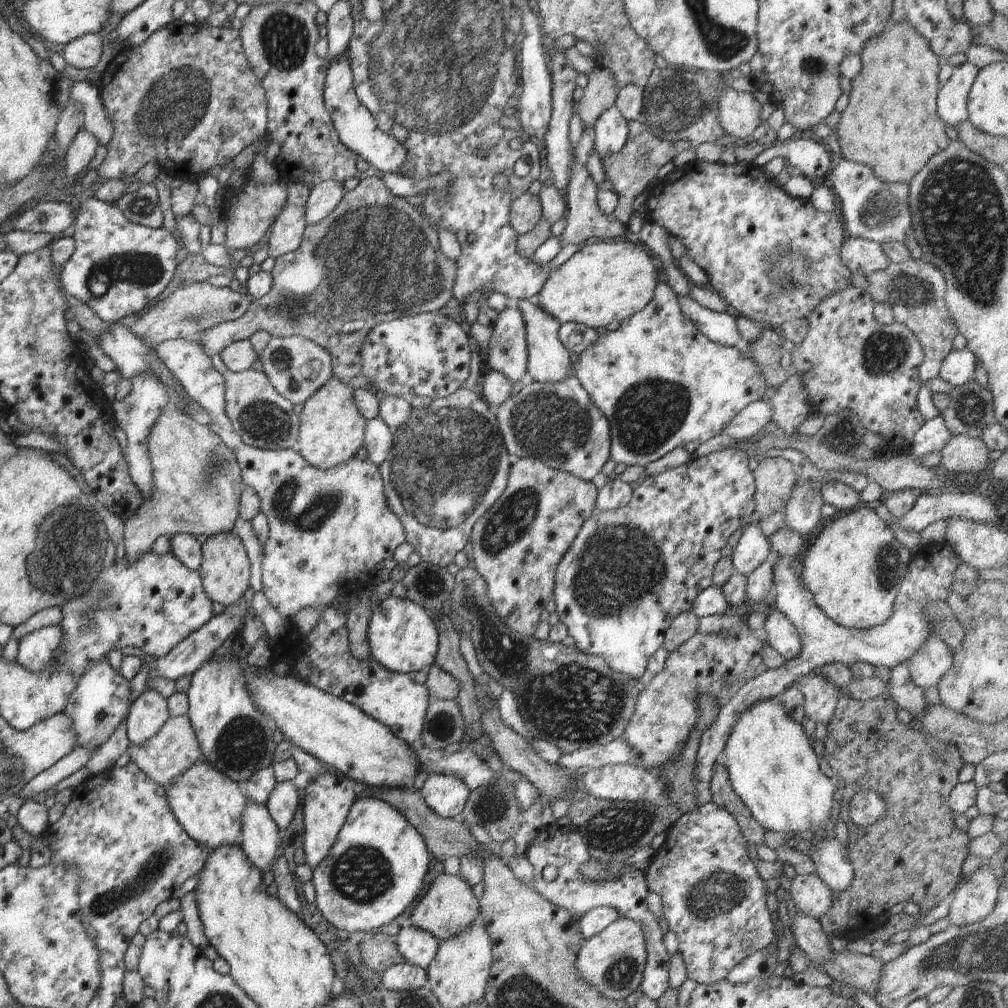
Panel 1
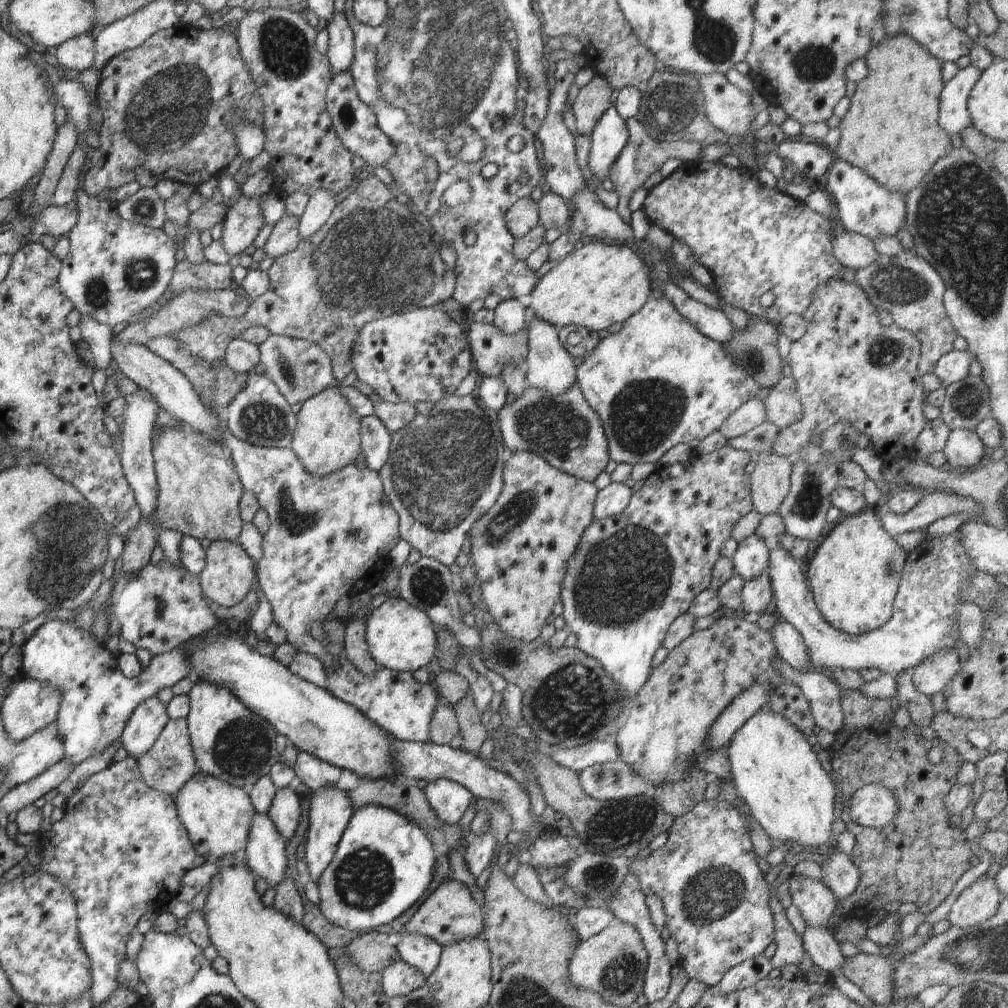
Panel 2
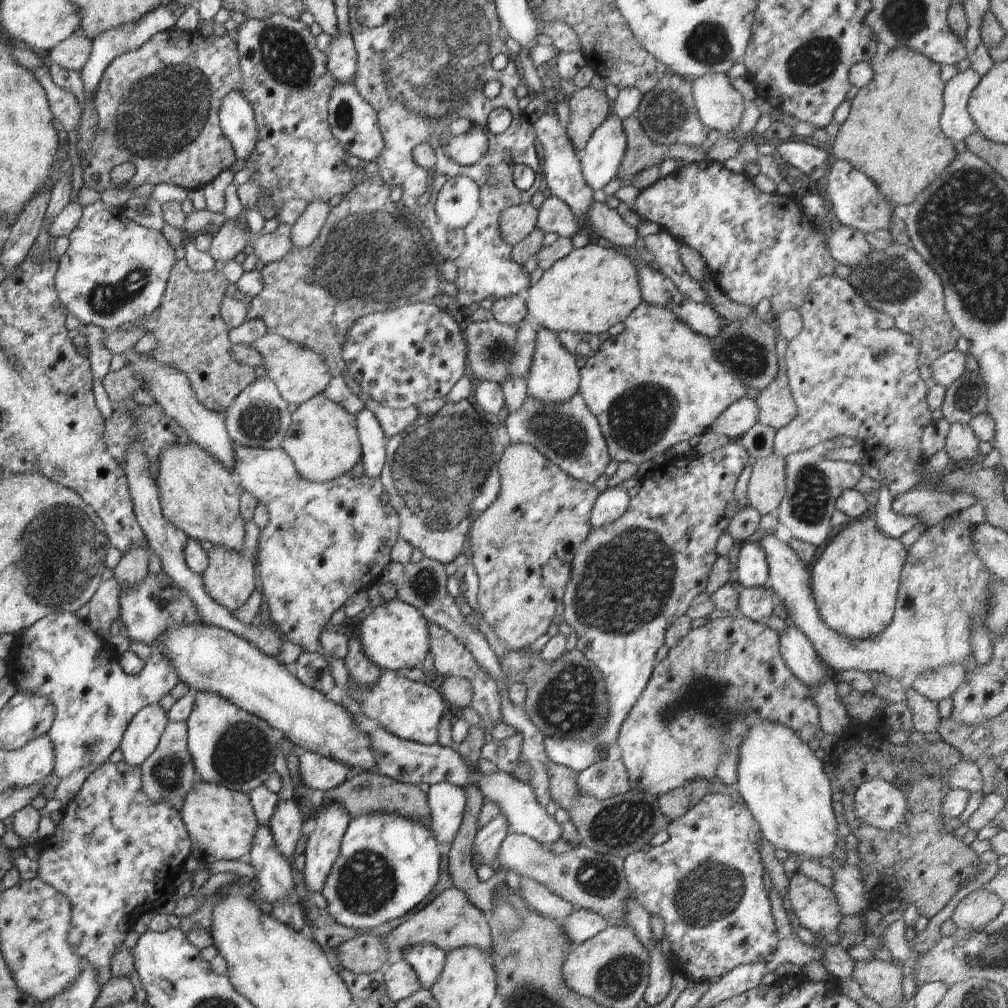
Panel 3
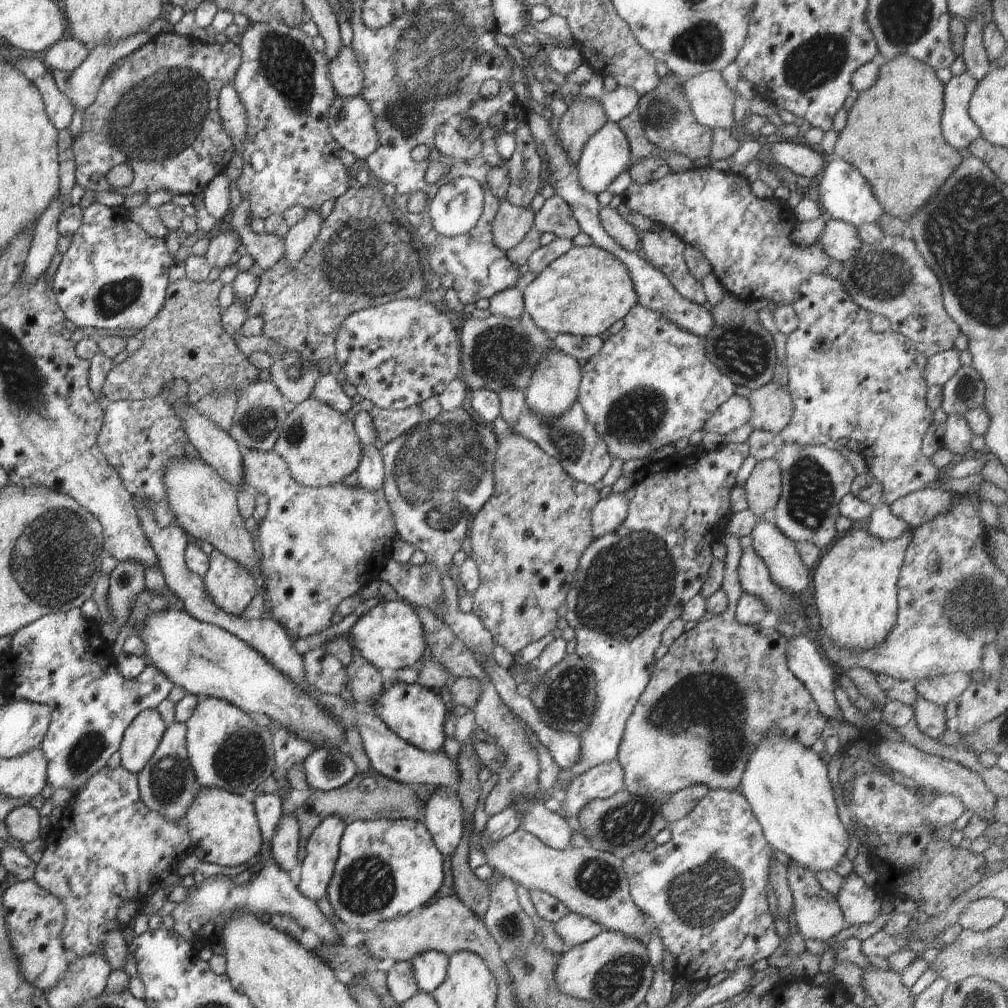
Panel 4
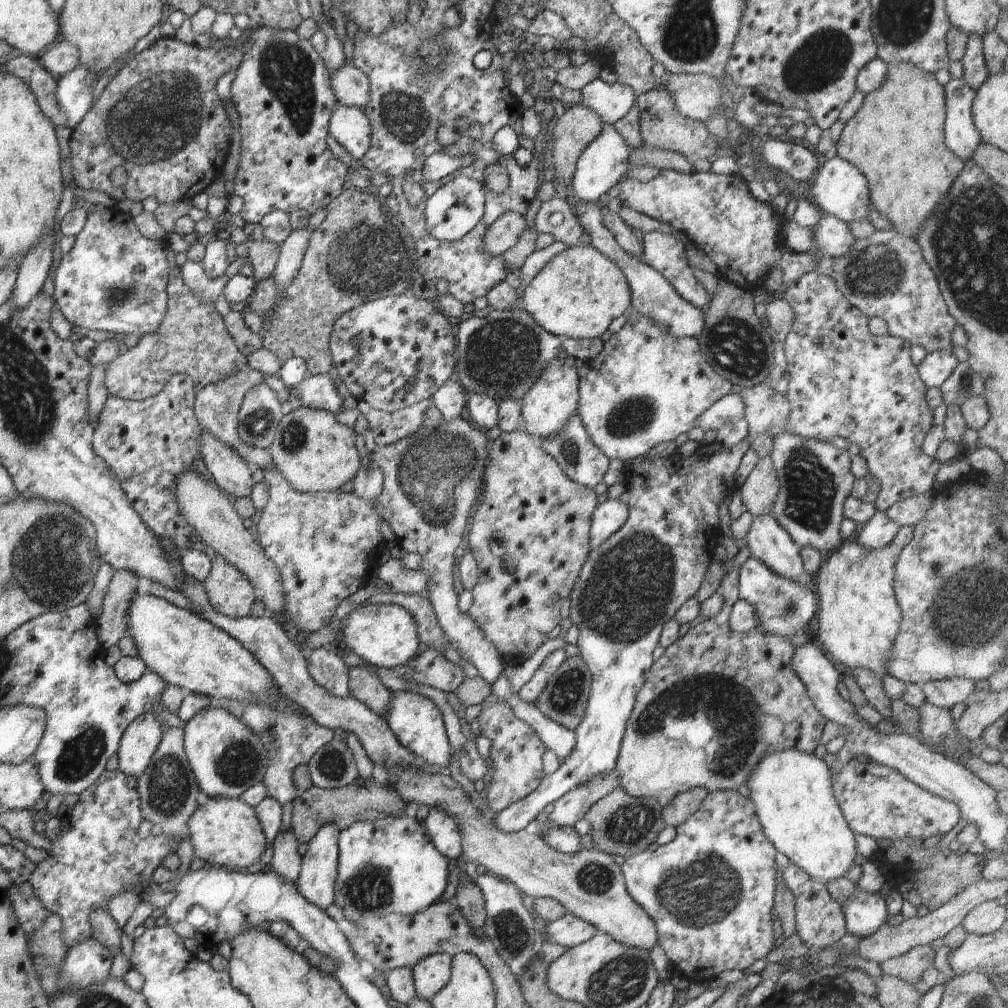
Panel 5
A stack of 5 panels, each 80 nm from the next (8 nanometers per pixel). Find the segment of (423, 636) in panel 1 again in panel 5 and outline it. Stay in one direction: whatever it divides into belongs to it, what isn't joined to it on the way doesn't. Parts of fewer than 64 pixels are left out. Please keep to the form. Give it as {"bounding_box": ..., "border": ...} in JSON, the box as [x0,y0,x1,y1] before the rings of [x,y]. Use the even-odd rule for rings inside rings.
{"bounding_box":[344,604,420,668],"border":[[[360,604],[346,617],[344,640],[351,649],[372,667],[399,668],[418,654],[420,647],[414,617],[403,606],[386,604]]]}

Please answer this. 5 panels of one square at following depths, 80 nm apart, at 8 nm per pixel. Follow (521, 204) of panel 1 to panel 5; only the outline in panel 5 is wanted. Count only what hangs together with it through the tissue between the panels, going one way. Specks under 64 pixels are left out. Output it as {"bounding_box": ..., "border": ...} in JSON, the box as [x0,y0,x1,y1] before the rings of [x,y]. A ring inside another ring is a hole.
{"bounding_box":[484,211,526,256],"border":[[[514,211],[503,212],[492,222],[484,235],[485,251],[494,256],[502,256],[520,240],[526,228],[525,216]]]}

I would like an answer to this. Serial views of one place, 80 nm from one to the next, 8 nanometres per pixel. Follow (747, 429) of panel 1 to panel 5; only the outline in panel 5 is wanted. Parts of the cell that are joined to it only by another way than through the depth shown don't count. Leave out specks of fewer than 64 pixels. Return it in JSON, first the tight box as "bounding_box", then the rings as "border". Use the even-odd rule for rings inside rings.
{"bounding_box":[697,393,745,432],"border":[[[728,393],[711,407],[708,407],[699,417],[697,426],[704,432],[722,430],[730,426],[734,420],[745,416],[745,404],[739,394]]]}

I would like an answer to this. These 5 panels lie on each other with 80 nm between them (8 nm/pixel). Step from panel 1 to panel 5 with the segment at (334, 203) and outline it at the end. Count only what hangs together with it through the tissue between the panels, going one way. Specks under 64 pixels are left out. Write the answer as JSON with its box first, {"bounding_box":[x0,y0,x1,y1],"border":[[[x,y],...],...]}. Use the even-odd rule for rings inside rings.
{"bounding_box":[272,226,311,290],"border":[[[308,226],[291,229],[288,238],[281,244],[279,259],[272,276],[280,290],[284,290],[287,284],[290,284],[290,281],[295,278],[303,256],[306,254],[309,240],[311,239],[311,232]]]}

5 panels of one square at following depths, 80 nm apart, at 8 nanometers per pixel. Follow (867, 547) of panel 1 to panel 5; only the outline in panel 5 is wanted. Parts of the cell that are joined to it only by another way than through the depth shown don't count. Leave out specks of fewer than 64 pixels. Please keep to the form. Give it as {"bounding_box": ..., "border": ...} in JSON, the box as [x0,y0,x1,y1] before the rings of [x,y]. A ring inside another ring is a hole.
{"bounding_box":[810,526,913,680],"border":[[[911,526],[900,527],[895,539],[880,550],[861,547],[855,535],[847,538],[826,556],[818,569],[817,582],[810,583],[817,596],[818,635],[815,640],[849,670],[868,669],[881,680],[888,675],[887,660],[891,657],[891,646],[898,636],[902,620],[894,590],[895,562],[902,549],[912,540],[913,530]]]}

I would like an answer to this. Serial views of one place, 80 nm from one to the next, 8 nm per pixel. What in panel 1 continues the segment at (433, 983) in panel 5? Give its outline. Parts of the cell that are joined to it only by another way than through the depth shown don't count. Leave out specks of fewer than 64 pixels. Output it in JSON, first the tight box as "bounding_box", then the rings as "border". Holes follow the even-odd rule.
{"bounding_box":[394,925,439,970],"border":[[[416,925],[401,928],[394,936],[394,941],[400,954],[413,965],[426,970],[436,954],[439,940],[428,931],[419,929]]]}

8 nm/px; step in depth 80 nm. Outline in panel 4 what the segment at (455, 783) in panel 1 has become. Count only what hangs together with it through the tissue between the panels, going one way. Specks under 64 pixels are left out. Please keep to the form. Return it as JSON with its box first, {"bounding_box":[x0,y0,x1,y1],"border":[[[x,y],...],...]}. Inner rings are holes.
{"bounding_box":[423,787,464,854],"border":[[[436,787],[425,804],[423,825],[432,835],[438,850],[452,854],[461,841],[464,823],[463,806],[455,789]]]}

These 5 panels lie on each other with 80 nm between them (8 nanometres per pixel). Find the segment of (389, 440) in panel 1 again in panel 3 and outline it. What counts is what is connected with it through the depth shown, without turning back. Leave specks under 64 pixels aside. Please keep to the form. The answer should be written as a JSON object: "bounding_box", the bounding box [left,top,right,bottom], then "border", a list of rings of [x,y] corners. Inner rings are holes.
{"bounding_box":[355,409,388,479],"border":[[[364,409],[355,415],[361,442],[364,475],[378,479],[386,462],[388,438],[381,429],[378,419],[370,410]]]}

